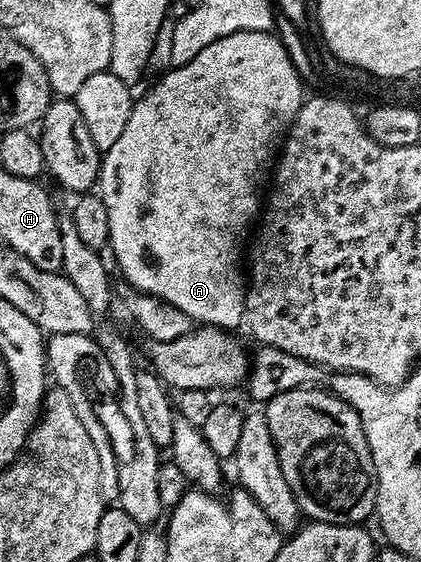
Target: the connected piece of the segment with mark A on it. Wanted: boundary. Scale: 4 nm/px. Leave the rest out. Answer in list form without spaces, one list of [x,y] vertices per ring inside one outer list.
[[[267,31],[267,32],[235,32],[235,33],[234,33],[234,34],[226,34],[226,38],[218,38],[218,42],[210,42],[210,46],[206,46],[206,50],[201,50],[201,52],[200,52],[200,53],[199,53],[199,54],[194,54],[194,58],[190,58],[190,62],[186,62],[186,63],[185,63],[185,64],[183,64],[183,65],[182,65],[182,66],[178,66],[178,67],[177,67],[177,68],[174,68],[174,67],[169,67],[169,68],[168,68],[168,69],[167,69],[167,71],[168,71],[168,73],[166,73],[166,74],[165,74],[165,76],[164,76],[164,77],[162,77],[162,78],[161,78],[161,80],[160,80],[160,81],[158,81],[158,82],[157,82],[157,84],[156,84],[156,85],[154,85],[154,86],[153,86],[153,88],[152,88],[152,89],[150,89],[150,90],[149,90],[149,92],[148,92],[148,93],[146,93],[146,94],[145,94],[145,96],[144,96],[144,97],[142,97],[142,98],[141,98],[141,100],[140,100],[140,97],[139,97],[139,99],[137,99],[137,100],[136,100],[136,101],[135,101],[135,103],[133,103],[133,105],[132,105],[132,113],[131,113],[131,114],[130,114],[130,122],[126,122],[126,130],[122,130],[122,134],[121,134],[121,136],[119,136],[119,137],[118,137],[118,142],[114,142],[114,146],[110,146],[110,150],[109,150],[109,151],[108,151],[108,152],[105,152],[105,153],[103,153],[103,156],[102,156],[102,159],[101,159],[101,161],[100,161],[100,178],[99,178],[99,181],[98,181],[98,194],[99,194],[99,196],[101,196],[101,197],[102,197],[102,198],[103,198],[103,200],[104,200],[104,205],[105,205],[105,206],[106,206],[106,214],[107,214],[107,215],[108,215],[108,218],[109,218],[109,220],[110,220],[110,238],[109,238],[109,239],[108,239],[108,242],[109,242],[109,245],[110,245],[110,252],[113,252],[113,254],[114,254],[114,255],[116,255],[116,264],[117,264],[117,266],[118,266],[118,267],[120,267],[120,272],[121,272],[121,274],[122,274],[122,275],[124,275],[124,276],[125,276],[125,278],[126,278],[126,279],[128,279],[128,280],[129,280],[129,282],[130,282],[130,283],[132,283],[132,284],[129,284],[129,285],[131,285],[131,287],[132,287],[132,288],[133,288],[133,289],[135,289],[135,291],[137,291],[137,292],[145,292],[145,293],[146,293],[146,294],[150,294],[150,295],[151,295],[151,296],[157,296],[157,297],[158,297],[158,298],[162,298],[162,299],[163,299],[163,300],[165,300],[165,301],[166,301],[166,302],[170,302],[170,306],[178,306],[178,310],[182,310],[182,314],[186,314],[186,315],[187,315],[187,316],[189,316],[189,317],[190,317],[190,318],[191,318],[191,319],[192,319],[192,321],[193,321],[193,322],[195,322],[195,323],[196,323],[196,324],[197,324],[197,325],[200,325],[200,326],[207,326],[207,327],[209,327],[209,328],[223,328],[223,329],[225,329],[225,330],[236,330],[236,327],[237,327],[237,328],[238,328],[238,329],[239,329],[239,328],[240,328],[240,327],[241,327],[241,325],[243,325],[243,323],[244,323],[244,294],[245,294],[245,291],[246,291],[246,276],[245,276],[245,273],[244,273],[244,272],[243,272],[243,271],[242,271],[242,264],[241,264],[241,268],[240,268],[240,251],[242,251],[242,250],[243,250],[243,248],[244,248],[244,251],[245,251],[245,248],[246,248],[246,241],[247,241],[247,240],[248,240],[248,239],[249,239],[249,236],[250,236],[250,229],[251,229],[251,228],[252,228],[252,227],[253,227],[253,224],[254,224],[254,221],[255,221],[255,220],[256,220],[256,219],[257,219],[257,216],[258,216],[258,213],[259,213],[259,212],[260,212],[260,211],[261,211],[261,208],[262,208],[262,188],[261,188],[261,192],[260,192],[260,188],[259,188],[259,184],[260,184],[260,183],[262,183],[262,182],[263,182],[263,180],[264,180],[264,183],[265,183],[265,180],[266,180],[266,177],[267,177],[267,176],[268,176],[268,175],[269,175],[269,172],[270,172],[270,169],[271,169],[271,168],[272,168],[272,167],[273,167],[273,164],[274,164],[274,157],[275,157],[275,156],[276,156],[276,155],[277,155],[277,152],[278,152],[278,145],[279,145],[279,144],[280,144],[280,143],[281,143],[281,140],[282,140],[282,137],[283,137],[283,136],[284,136],[284,135],[285,135],[285,133],[287,133],[287,131],[288,131],[288,127],[290,127],[290,126],[291,126],[291,125],[292,125],[292,123],[293,123],[293,122],[294,122],[294,118],[295,118],[295,117],[296,117],[296,115],[297,115],[297,114],[298,114],[298,110],[299,110],[299,109],[300,109],[300,105],[301,105],[301,104],[303,104],[303,103],[304,103],[304,101],[305,101],[305,99],[306,99],[306,91],[305,91],[305,92],[304,92],[304,88],[303,88],[303,86],[302,86],[302,85],[300,85],[300,76],[299,76],[299,74],[298,74],[298,73],[296,73],[296,68],[295,68],[295,66],[294,66],[294,65],[292,65],[292,60],[291,60],[291,58],[290,58],[290,57],[288,57],[288,52],[287,52],[287,50],[286,50],[286,49],[284,49],[284,44],[283,44],[283,42],[282,42],[282,41],[280,41],[280,40],[279,40],[279,38],[278,38],[278,37],[276,37],[276,36],[272,36],[272,35],[273,35],[273,33],[272,33],[272,32],[271,32],[271,31]]]

